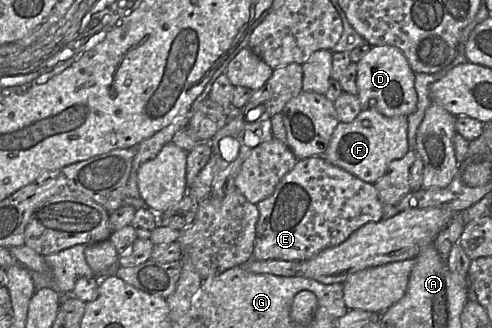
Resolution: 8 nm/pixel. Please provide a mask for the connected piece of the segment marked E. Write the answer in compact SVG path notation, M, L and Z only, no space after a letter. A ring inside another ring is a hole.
M322 156L298 159L293 169L280 180L273 193L257 203L259 220L256 226L253 259L309 260L323 250L339 245L363 225L380 221L383 206L375 185L329 163Z

